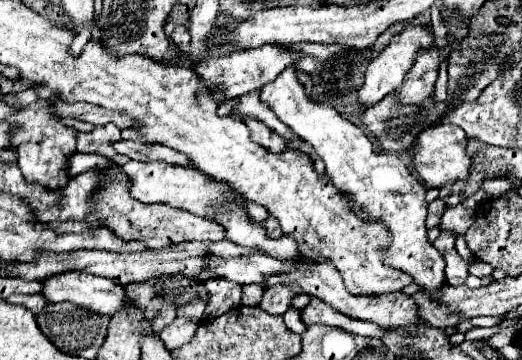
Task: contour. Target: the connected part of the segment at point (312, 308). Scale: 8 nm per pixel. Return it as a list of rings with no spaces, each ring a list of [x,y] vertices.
[[[312,298],[310,304],[302,310],[302,322],[306,326],[310,326],[310,324],[328,324],[328,326],[336,326],[336,328],[342,328],[346,332],[360,334],[360,336],[372,336],[372,338],[382,338],[384,336],[384,330],[380,330],[376,324],[348,318],[346,314],[340,314],[340,312],[332,310],[332,306],[320,302],[320,298]]]

